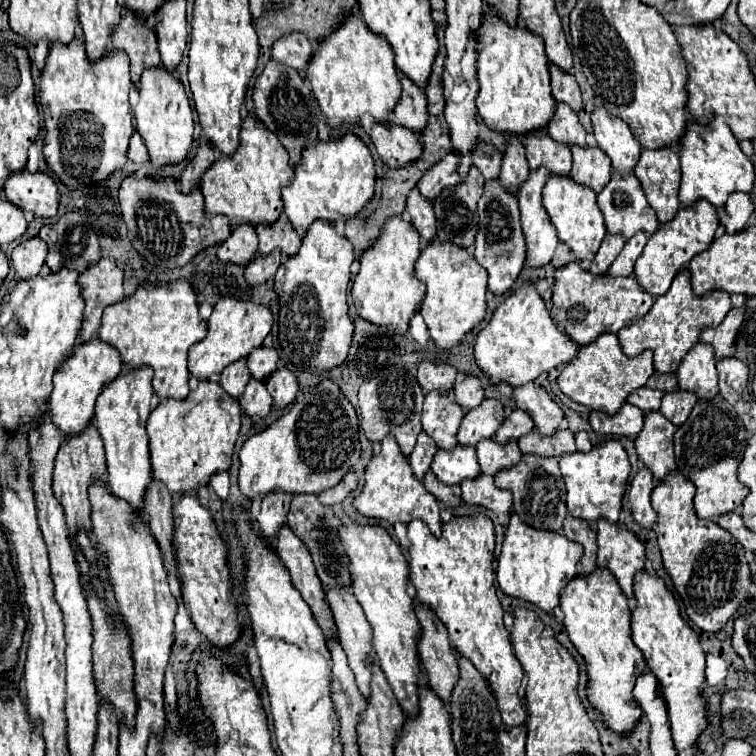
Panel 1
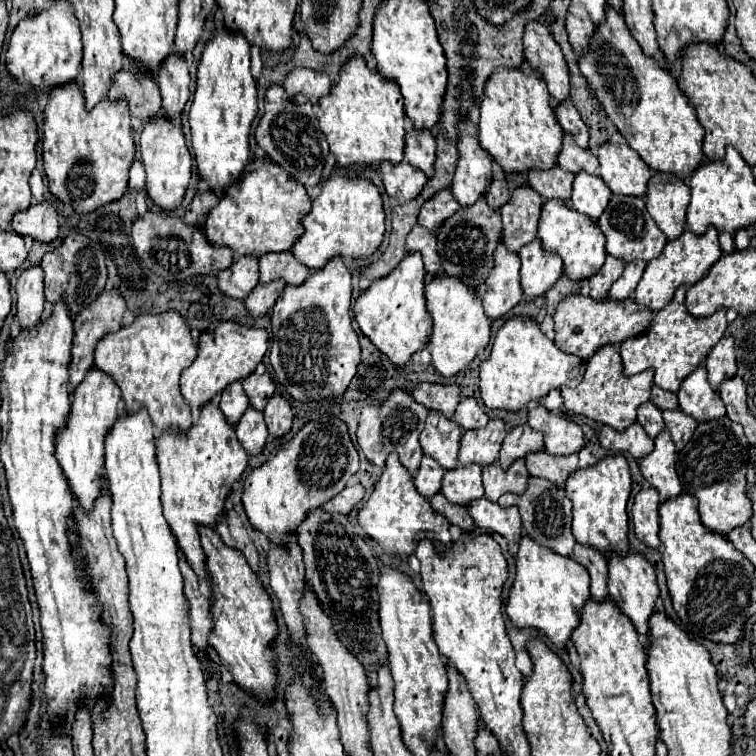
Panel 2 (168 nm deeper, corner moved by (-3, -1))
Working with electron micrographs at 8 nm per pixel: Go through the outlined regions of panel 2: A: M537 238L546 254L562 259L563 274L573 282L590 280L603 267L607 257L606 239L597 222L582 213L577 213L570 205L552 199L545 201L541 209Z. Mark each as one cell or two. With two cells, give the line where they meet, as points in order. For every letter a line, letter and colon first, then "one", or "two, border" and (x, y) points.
A: one

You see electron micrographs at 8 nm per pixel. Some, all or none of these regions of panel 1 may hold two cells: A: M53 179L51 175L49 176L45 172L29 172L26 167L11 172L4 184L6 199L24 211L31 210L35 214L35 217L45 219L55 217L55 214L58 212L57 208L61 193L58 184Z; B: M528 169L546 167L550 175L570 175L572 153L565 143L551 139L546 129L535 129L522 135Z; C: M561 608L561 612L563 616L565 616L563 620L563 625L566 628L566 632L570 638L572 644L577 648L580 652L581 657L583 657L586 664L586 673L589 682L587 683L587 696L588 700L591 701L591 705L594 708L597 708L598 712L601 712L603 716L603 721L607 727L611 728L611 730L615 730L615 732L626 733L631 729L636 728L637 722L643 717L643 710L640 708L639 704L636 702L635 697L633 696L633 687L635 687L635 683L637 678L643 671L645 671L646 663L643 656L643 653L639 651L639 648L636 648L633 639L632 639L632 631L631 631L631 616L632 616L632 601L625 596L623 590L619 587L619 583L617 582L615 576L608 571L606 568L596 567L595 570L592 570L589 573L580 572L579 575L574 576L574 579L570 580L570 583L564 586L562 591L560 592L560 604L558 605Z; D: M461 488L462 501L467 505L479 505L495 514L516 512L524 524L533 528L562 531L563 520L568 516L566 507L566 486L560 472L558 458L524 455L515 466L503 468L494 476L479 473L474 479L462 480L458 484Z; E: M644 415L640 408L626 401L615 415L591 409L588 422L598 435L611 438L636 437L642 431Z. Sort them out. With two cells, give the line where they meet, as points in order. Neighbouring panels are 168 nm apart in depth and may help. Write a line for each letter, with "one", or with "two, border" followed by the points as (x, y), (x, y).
A: one
B: one
C: one
D: two, border (494, 476), (494, 484), (497, 487), (507, 489), (511, 493), (512, 510)
E: one

